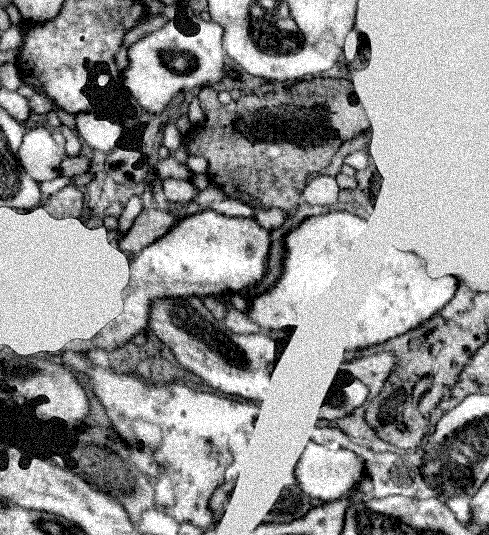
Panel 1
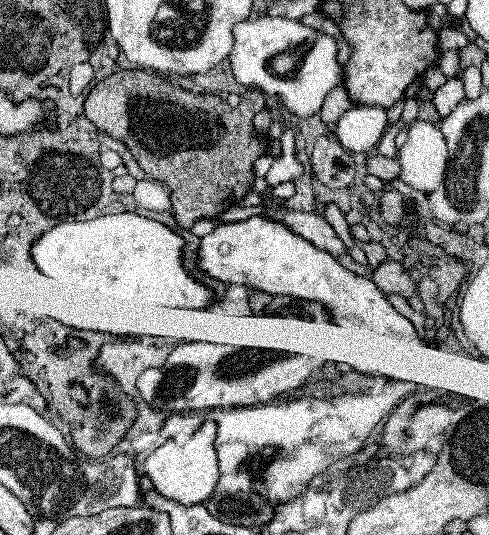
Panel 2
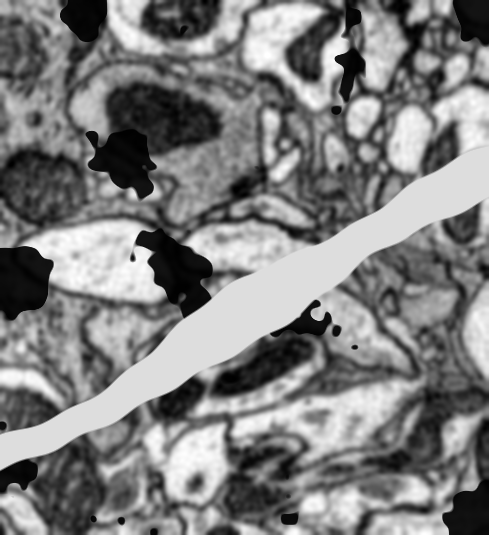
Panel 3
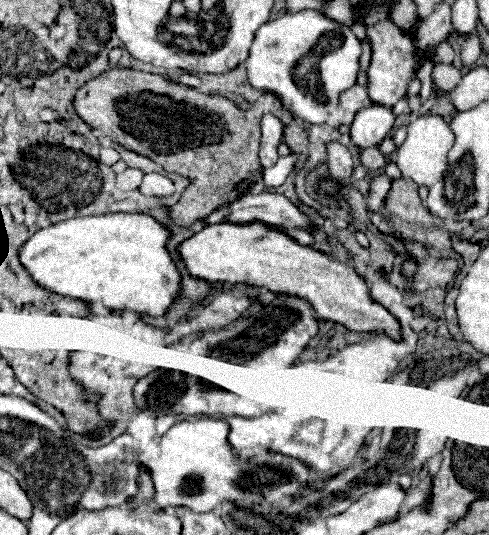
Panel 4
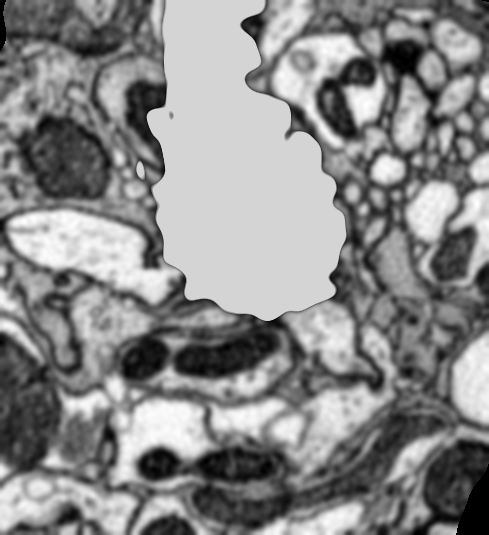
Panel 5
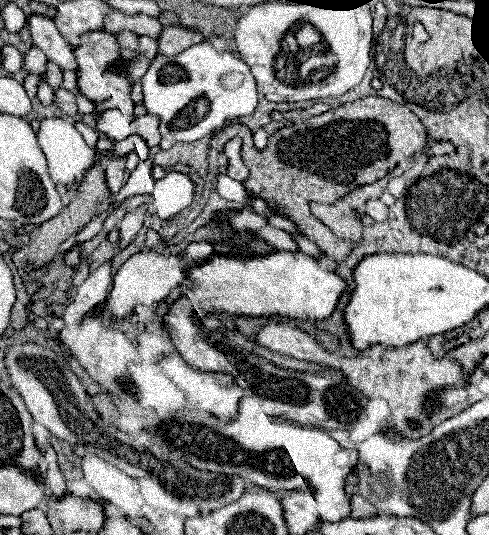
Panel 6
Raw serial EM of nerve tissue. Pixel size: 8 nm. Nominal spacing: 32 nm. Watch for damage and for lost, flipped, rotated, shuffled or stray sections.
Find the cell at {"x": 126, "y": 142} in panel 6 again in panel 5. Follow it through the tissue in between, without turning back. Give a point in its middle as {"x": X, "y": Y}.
{"x": 381, "y": 200}

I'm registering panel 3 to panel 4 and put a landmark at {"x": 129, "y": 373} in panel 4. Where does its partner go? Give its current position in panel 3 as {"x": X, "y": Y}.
{"x": 129, "y": 343}

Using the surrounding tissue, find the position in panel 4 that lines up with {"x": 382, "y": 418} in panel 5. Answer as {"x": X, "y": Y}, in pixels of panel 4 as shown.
{"x": 404, "y": 364}

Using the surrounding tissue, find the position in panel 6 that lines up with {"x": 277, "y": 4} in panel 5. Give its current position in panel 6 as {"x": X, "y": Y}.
{"x": 268, "y": 36}

